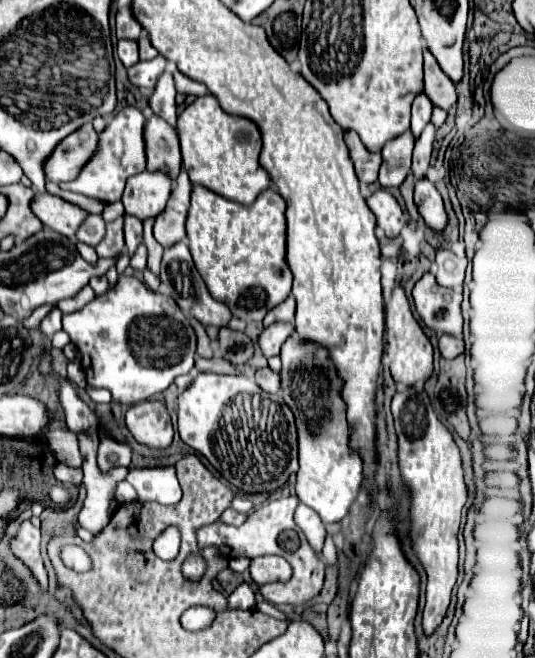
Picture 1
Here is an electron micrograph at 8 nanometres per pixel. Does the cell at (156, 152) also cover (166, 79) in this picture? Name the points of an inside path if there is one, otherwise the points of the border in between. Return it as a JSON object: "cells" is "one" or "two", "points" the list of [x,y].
{"cells":"two","points":[[151,113],[155,113],[157,116],[163,118],[165,122],[168,122],[171,126],[176,127]]}

